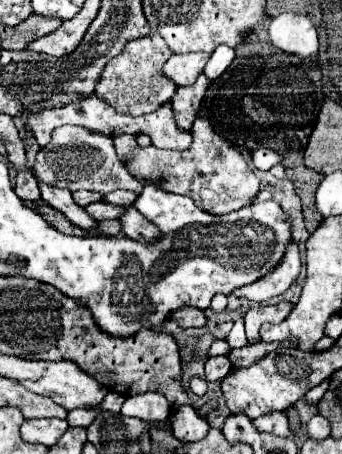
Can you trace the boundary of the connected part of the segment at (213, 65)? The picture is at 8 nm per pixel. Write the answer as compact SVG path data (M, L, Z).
M217 46L215 52L211 54L211 58L209 58L203 74L209 80L215 80L217 76L221 76L229 68L231 62L233 62L233 58L235 58L235 50L233 48L229 48L229 46Z

